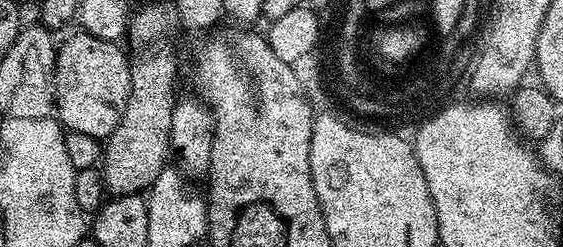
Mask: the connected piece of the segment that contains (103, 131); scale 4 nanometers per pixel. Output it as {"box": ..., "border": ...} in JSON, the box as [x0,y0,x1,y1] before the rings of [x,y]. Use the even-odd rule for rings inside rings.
{"box":[53,31,131,139],"border":[[[80,31],[74,33],[74,37],[67,38],[63,43],[61,41],[59,48],[56,50],[56,65],[53,73],[53,85],[56,89],[55,113],[66,130],[74,129],[75,131],[83,131],[83,135],[91,135],[98,139],[108,139],[111,135],[111,131],[115,131],[115,127],[119,123],[122,107],[127,103],[127,95],[129,94],[129,88],[131,87],[129,58],[126,50],[122,48],[118,42],[108,41],[107,39],[95,39],[95,35],[91,35],[90,33],[82,33]]]}

